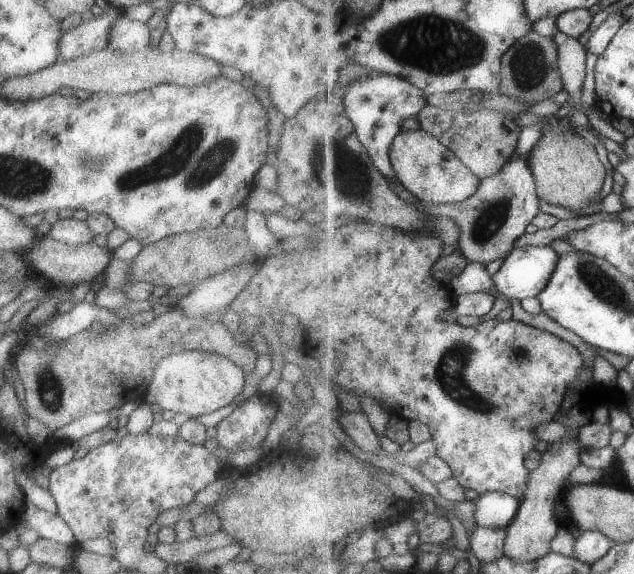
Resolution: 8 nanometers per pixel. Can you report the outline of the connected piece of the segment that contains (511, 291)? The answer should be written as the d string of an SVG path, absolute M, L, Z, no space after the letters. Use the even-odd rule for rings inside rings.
M525 246L514 249L494 274L499 292L509 299L538 297L547 288L561 256L548 246Z

